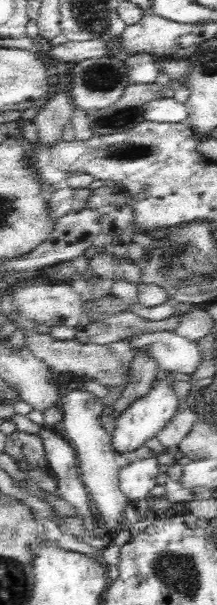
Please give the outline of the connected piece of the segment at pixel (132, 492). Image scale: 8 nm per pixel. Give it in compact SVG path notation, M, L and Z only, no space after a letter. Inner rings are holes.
M157 457L132 461L118 472L119 487L128 500L148 500L160 473Z

